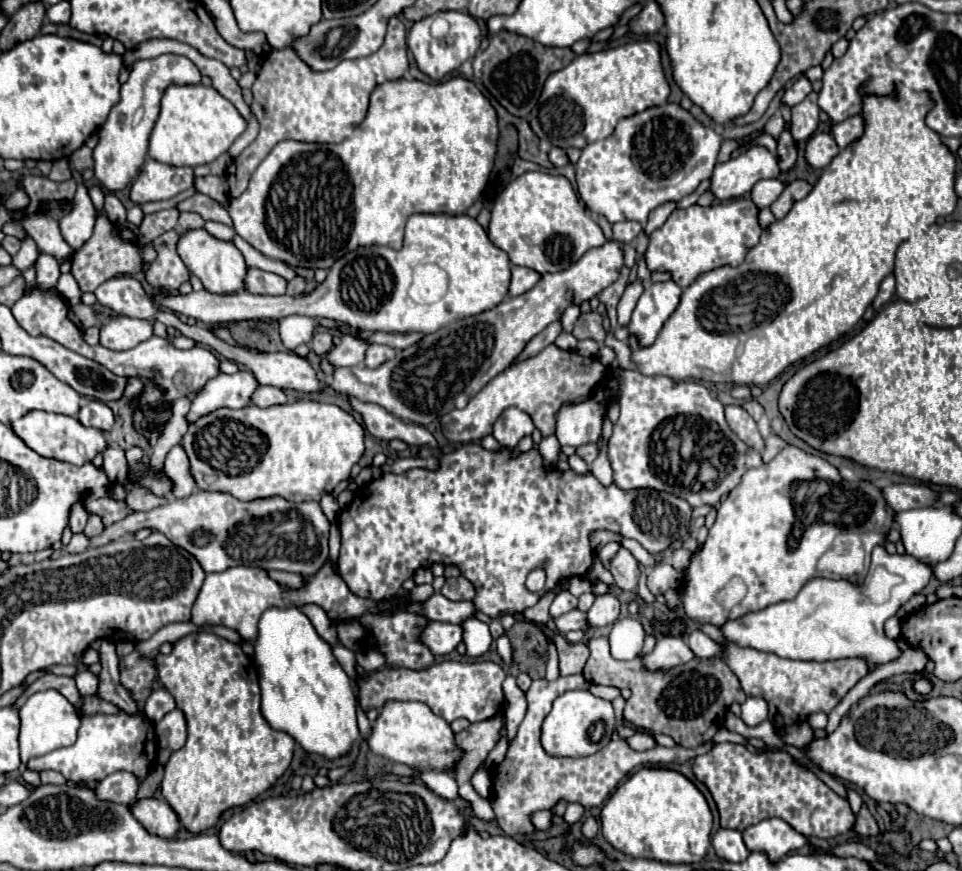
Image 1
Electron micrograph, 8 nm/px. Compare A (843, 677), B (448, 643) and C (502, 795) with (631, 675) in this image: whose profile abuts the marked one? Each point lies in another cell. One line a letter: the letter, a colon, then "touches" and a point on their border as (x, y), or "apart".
A: touches (736, 676)
B: apart
C: touches (694, 747)

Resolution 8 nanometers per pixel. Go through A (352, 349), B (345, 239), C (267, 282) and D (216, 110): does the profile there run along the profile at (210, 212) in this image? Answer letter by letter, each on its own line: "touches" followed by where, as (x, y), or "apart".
A: apart
B: touches (228, 214)
C: apart
D: apart

